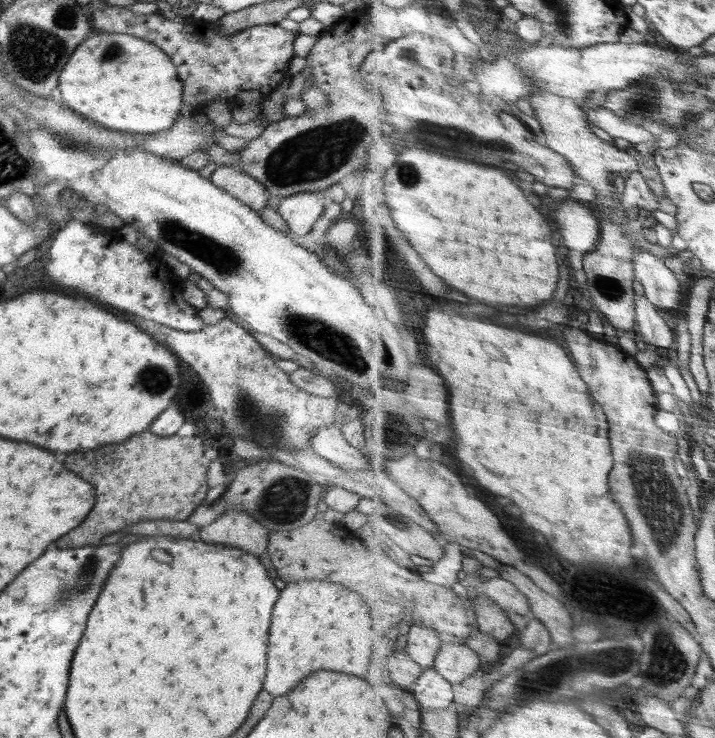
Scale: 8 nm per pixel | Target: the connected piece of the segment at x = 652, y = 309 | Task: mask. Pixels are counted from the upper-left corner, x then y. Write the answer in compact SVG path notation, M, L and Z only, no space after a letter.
M647 295L637 296L637 322L640 334L649 345L662 350L675 347L677 341L674 330L668 326L666 318L662 318L660 310Z

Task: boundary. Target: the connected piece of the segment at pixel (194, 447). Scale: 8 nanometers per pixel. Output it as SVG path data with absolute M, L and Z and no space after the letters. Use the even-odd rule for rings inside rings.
M150 432L132 436L130 440L98 448L94 452L68 454L64 466L96 486L96 492L134 492L134 494L98 494L96 506L90 510L88 518L62 536L58 548L80 548L88 544L98 544L104 536L114 534L140 520L186 520L198 504L204 503L207 495L207 470L210 459L204 455L203 438L178 438L178 436L154 436ZM144 486L144 490L142 490ZM106 498L106 506L104 506ZM120 522L120 524L118 524Z

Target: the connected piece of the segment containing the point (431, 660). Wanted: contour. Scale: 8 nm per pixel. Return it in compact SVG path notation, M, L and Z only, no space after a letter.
M422 624L410 625L410 628L412 628L412 632L405 633L410 634L410 636L403 638L403 644L408 644L406 646L408 652L416 662L419 662L424 667L425 672L435 668L438 655L443 646L440 632Z

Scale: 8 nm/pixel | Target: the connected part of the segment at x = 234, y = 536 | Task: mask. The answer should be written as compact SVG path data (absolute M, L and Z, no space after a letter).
M227 510L214 522L201 527L198 538L212 544L241 548L266 560L269 530L243 510Z

